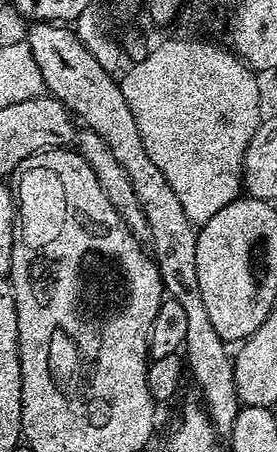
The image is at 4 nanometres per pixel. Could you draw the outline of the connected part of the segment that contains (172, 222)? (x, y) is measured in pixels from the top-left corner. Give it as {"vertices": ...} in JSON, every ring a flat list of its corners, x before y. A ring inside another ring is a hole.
{"vertices":[[50,22,32,23,30,25,30,27,31,28,30,28,28,34,25,35,25,41,28,43,29,47,31,48,33,58,35,58,35,63,37,64,37,67,39,67,40,81,41,80,45,81,45,86,46,86,47,89,49,89,49,90,46,90,46,91,48,91,48,93,50,95,52,95,52,97,58,98,59,101,61,101,61,103,63,103,65,105,65,107,69,109,70,114,72,114,74,116,79,116,79,118,80,118,80,114,81,114,82,120,85,121,85,122,82,122,82,123,84,123,84,125,86,127,88,127,88,129,91,129,94,132,96,132,96,134,99,135,99,137,101,137,101,139,103,140,103,144,107,144,107,148,111,148,111,156,115,156,115,160,116,160,117,163,119,163,120,166,122,166,123,172,127,172,127,180,131,180,131,188,137,194,139,200,141,201,141,205,146,207,146,208,149,208,149,209,146,209,145,215,147,216,147,220,149,221,149,228,150,228,150,231,151,231,151,234,152,234,152,237,153,237,152,242,151,242,151,246,154,246,154,248,157,249,157,254,155,253,155,261,156,261,156,264,157,264,157,271,159,271,159,273,161,273,161,284,162,284,164,293,166,295,168,295,168,297,174,298,175,300,179,300,179,304,183,304,183,313,185,313,185,315,187,315,187,340,185,341,185,345,183,347,183,358,184,358,184,361,187,363,188,373,189,374,193,373,193,382,194,382,195,385,197,385,198,392,201,393,202,399,200,398,200,401,203,403,203,405,205,407,205,414,211,420,211,424,213,425,214,430,217,431,218,435,228,436,229,433,231,432,231,428,235,424,235,416,237,415,237,411,239,409,239,403,237,401,237,389,235,388,235,372,233,371,233,358,231,357,230,347,225,343,224,340,221,339,221,337,219,336,219,332,215,332,215,327,212,326,211,320,207,317,207,308,203,308,203,296,199,292,199,276,197,275,197,269,195,268,195,244,197,243,197,230,195,229,193,223,190,222,189,217,187,217,186,214,183,213,180,208,173,208,173,207,177,206,177,197,175,196,175,192,171,192,171,184,167,184,167,176,163,176,163,172,159,172,159,168,155,168,155,160,151,160,151,156,147,156,147,148,143,144,143,136,139,136,139,124,135,124,135,116,131,116,131,108,127,108,127,100,123,100,123,92,121,91,120,81,118,81,118,79,116,77,114,77,114,75,112,73,109,73,102,68,100,62,98,62,96,60,96,56,94,56,94,54,91,51,87,50,87,48,85,48,84,44,82,44,82,42,79,40,76,33,70,27,67,27,67,26,64,26,64,25,61,25,61,24,58,24,58,23,50,23],[152,206,171,206,171,208,173,208,173,211,171,211,170,214,167,215,166,218,164,218,164,216,161,215,159,211,152,210]]}

